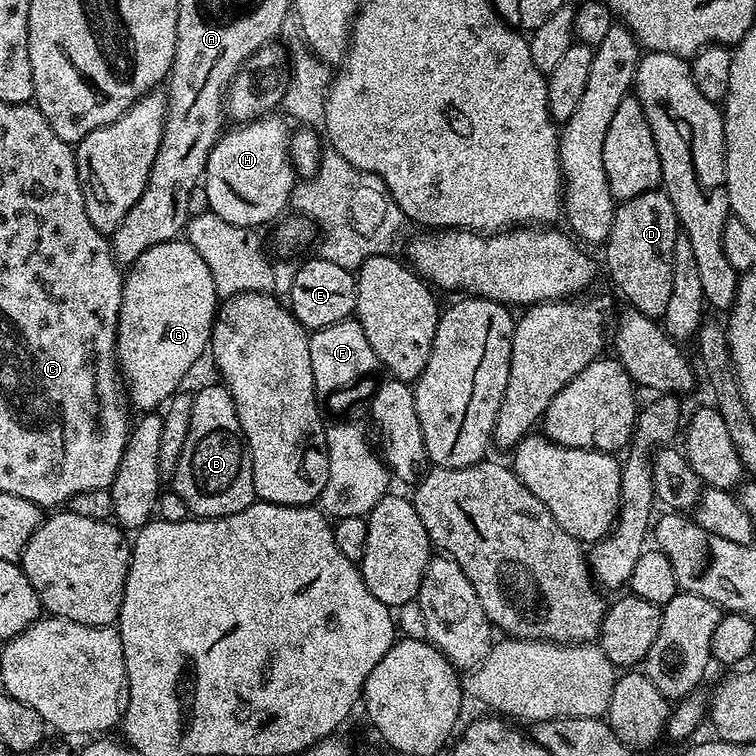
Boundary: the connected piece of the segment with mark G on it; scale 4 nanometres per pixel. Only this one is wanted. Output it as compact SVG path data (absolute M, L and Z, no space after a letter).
M184 238L158 242L127 269L116 327L116 363L133 409L151 412L175 396L192 363L202 360L212 339L218 295L210 268Z

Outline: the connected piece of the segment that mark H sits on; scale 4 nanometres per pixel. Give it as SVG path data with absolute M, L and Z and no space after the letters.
M276 114L261 116L259 120L250 120L239 126L232 126L229 132L227 129L210 150L210 158L204 167L202 192L204 188L204 196L208 199L207 211L222 218L224 222L230 222L242 228L256 230L260 228L259 224L270 223L271 225L281 215L279 212L284 207L286 209L289 207L292 189L298 183L296 169L292 167L292 161L288 155L289 139L290 128L287 128Z

